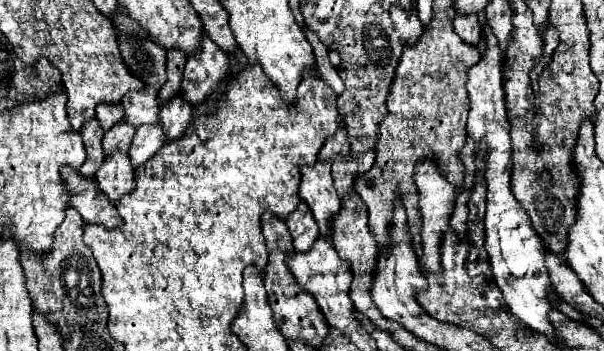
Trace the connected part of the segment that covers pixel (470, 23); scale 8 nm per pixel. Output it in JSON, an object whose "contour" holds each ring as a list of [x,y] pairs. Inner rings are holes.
{"contour":[[[455,16],[453,20],[453,28],[457,32],[459,38],[463,38],[463,42],[471,44],[471,46],[477,46],[479,44],[479,38],[481,38],[481,24],[477,20],[477,16]]]}

